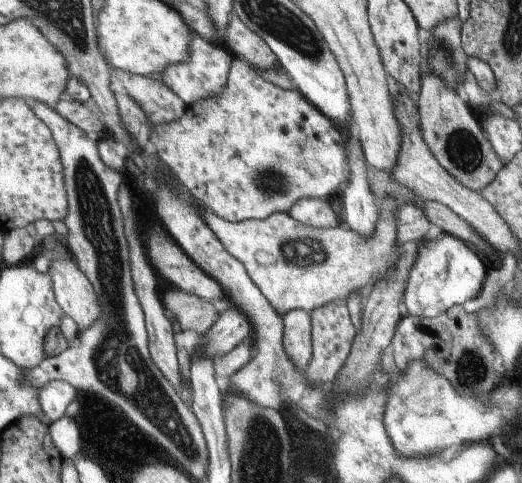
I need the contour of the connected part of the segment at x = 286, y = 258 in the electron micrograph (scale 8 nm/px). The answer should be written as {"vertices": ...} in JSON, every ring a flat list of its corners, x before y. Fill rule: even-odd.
{"vertices":[[384,197,381,200,381,205,377,209,377,217,375,220,375,225,373,231,371,232,370,238,362,238,353,232,351,228,345,222,340,222,337,227,328,228,314,228,308,225,303,225,301,222,294,220,288,213,272,213,265,219,246,219,237,223,231,223,230,221,225,221,223,218,216,216,210,209,202,207,199,212,201,213,201,219,203,223,217,236,217,239,222,243,222,246,236,259,240,264,243,264,248,278,254,283,254,286,268,299,268,302,275,308,278,316,281,318,283,314,286,314,289,310,300,309,306,312,312,312,315,308,327,305,328,303,333,303,334,301,344,301,347,302,349,295,355,291,356,293,364,293,369,290,364,290,364,288,371,283,372,286,378,281,385,278,388,271,391,271,396,264,396,261,401,257,402,251,405,248,398,248,395,245,397,240,397,224,395,221,395,210,400,206,394,199,390,197]]}

